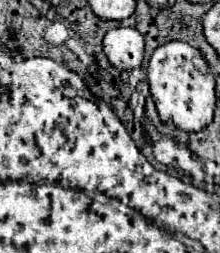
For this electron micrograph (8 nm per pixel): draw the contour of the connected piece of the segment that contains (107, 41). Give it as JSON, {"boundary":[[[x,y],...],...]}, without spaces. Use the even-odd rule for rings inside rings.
{"boundary":[[[118,27],[104,35],[104,53],[118,69],[140,67],[144,59],[144,35],[136,27]]]}

